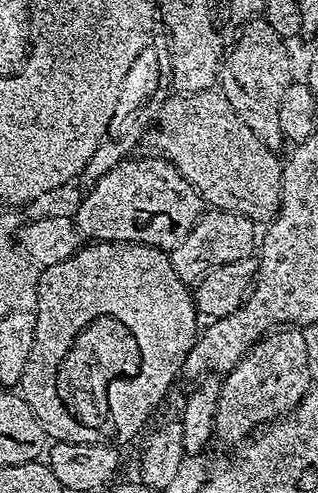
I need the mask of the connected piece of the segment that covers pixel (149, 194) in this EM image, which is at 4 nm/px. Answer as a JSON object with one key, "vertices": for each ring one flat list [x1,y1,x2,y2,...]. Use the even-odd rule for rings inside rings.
{"vertices":[[123,158,76,205,72,219,83,237,94,242,146,244,169,250,189,237,204,215,204,201,165,158]]}

